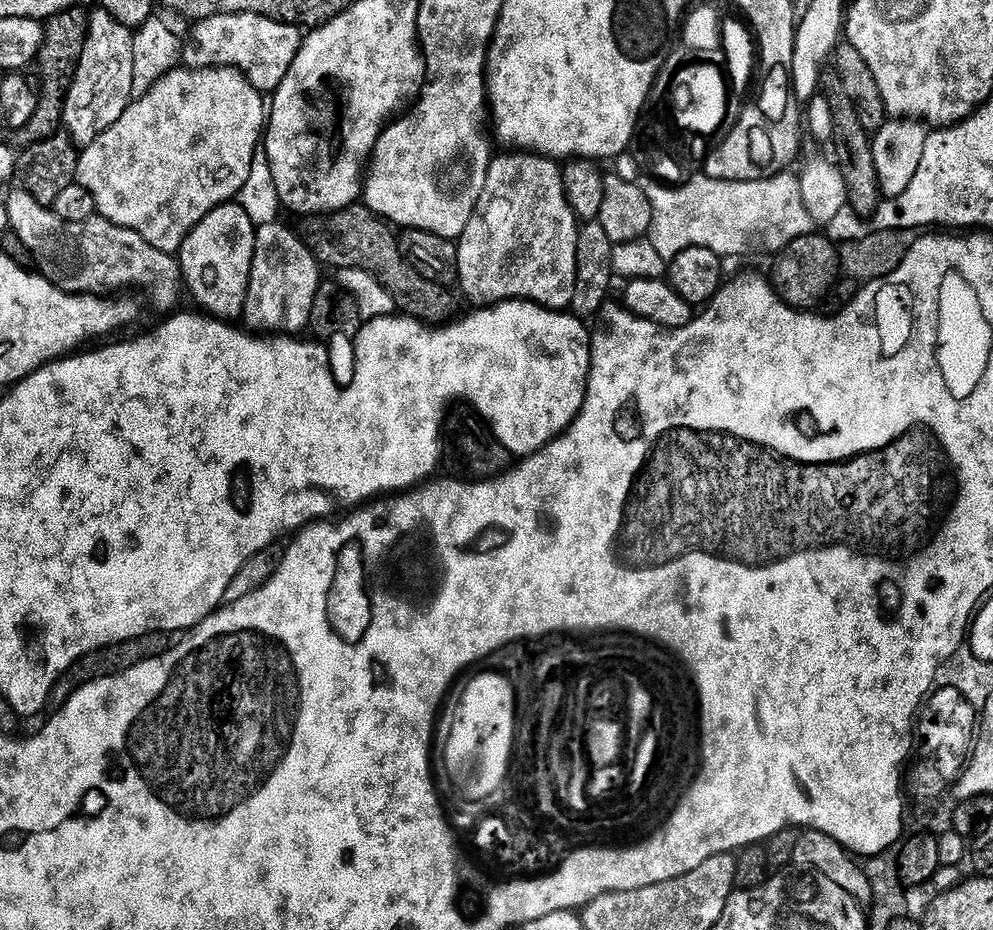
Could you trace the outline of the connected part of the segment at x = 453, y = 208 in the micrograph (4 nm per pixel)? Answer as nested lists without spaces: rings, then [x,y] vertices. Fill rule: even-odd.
[[[480,24],[480,28],[476,28],[476,36],[464,37],[464,32],[460,32],[460,36],[422,44],[427,80],[415,97],[416,105],[405,116],[397,115],[381,131],[370,153],[366,179],[362,184],[362,200],[365,205],[374,205],[375,215],[393,225],[405,224],[403,227],[408,230],[422,228],[443,240],[459,241],[482,194],[488,163],[494,155],[494,149],[488,145],[490,101],[486,79],[488,46],[491,43],[488,24]]]

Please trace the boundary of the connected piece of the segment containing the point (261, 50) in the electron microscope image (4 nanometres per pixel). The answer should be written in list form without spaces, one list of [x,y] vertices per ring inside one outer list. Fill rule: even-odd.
[[[252,11],[213,13],[195,23],[194,44],[185,47],[182,58],[189,67],[233,67],[237,54],[242,62],[241,71],[252,85],[261,92],[270,90],[288,72],[302,43],[302,32],[292,24],[295,23]]]

